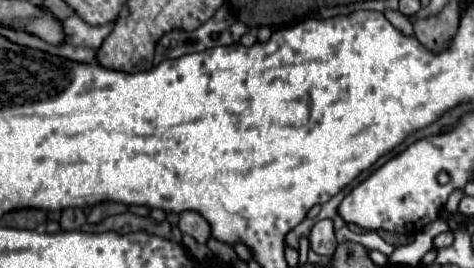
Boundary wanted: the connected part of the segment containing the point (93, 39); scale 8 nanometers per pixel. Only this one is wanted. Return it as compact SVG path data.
M69 17L63 21L65 33L67 33L67 43L91 47L91 49L97 49L103 43L103 39L111 31L111 25L113 25L113 21L105 23L105 25L89 25L81 17Z

